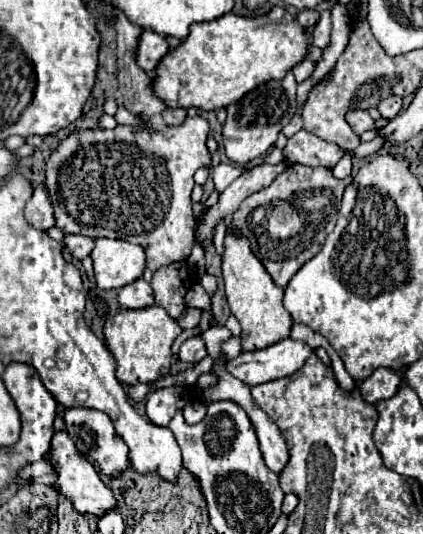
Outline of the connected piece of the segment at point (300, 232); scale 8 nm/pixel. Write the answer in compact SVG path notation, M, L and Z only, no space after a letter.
M288 165L268 187L252 193L244 203L232 213L228 219L228 231L238 231L250 241L252 253L262 261L268 275L278 287L286 287L288 281L296 275L296 271L310 261L324 245L326 235L334 229L338 219L340 201L344 195L346 183L336 179L326 167L304 167L304 165Z

